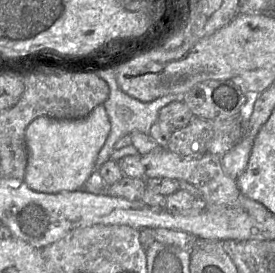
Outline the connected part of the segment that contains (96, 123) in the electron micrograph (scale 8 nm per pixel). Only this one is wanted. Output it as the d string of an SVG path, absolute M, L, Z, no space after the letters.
M103 105L79 119L35 118L25 130L27 165L24 182L34 191L59 193L79 190L95 169L95 161L110 132Z

